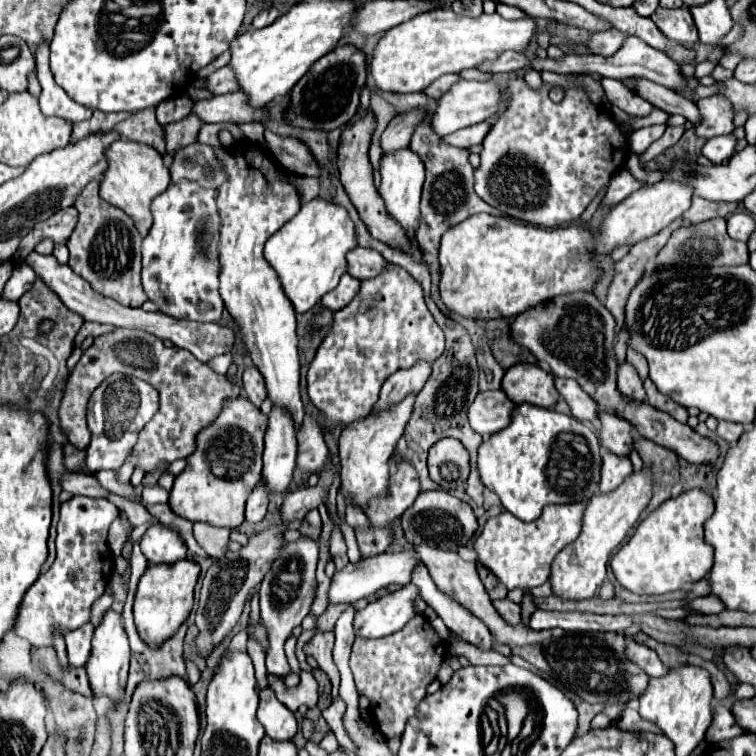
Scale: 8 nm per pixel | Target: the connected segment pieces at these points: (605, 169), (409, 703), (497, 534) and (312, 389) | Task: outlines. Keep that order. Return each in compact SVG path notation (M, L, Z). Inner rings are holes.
M516 77L508 81L508 109L488 131L480 153L482 163L474 173L474 189L488 205L500 209L508 217L540 227L560 227L576 221L596 193L608 185L628 155L626 137L620 133L612 115L602 107L592 105L580 85L564 87L566 97L560 103L550 101L550 87L552 85L544 83L542 89L534 91L524 79Z
M422 617L408 621L404 629L382 639L362 639L356 637L350 655L350 669L354 673L354 683L358 693L370 699L370 709L376 727L386 739L404 733L406 721L416 713L418 703L426 695L426 687L436 679L436 673L444 661L446 649L444 641L436 635L430 623L422 623Z
M586 503L546 505L542 517L532 523L524 523L512 513L504 511L488 519L480 537L476 539L474 549L478 553L478 561L488 567L496 577L500 577L500 581L508 589L532 589L536 585L542 585L550 577L550 565L554 557L580 535L584 509Z
M388 265L384 273L374 279L362 281L358 295L340 311L334 313L332 329L322 341L314 361L308 369L308 395L312 403L326 415L328 425L348 425L364 419L378 401L382 383L402 367L412 367L416 361L426 359L434 363L444 351L444 333L426 309L422 287L398 265Z

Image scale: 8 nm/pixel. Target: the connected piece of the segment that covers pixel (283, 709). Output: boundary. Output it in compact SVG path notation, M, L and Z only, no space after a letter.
M272 689L260 691L258 721L264 725L266 735L272 737L274 741L290 741L298 731L294 713L276 699Z

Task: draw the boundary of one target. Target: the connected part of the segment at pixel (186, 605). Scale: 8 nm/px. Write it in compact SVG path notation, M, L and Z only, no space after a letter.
M184 559L172 565L152 565L140 577L134 599L134 623L138 635L148 647L160 647L162 643L166 643L188 619L194 605L194 587L198 575L200 575L200 565L190 559Z

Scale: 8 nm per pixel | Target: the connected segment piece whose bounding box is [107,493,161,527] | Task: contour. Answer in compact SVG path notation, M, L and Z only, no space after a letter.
M111 493L107 499L124 511L133 527L149 523L150 525L161 524L143 506L130 502L124 497Z

